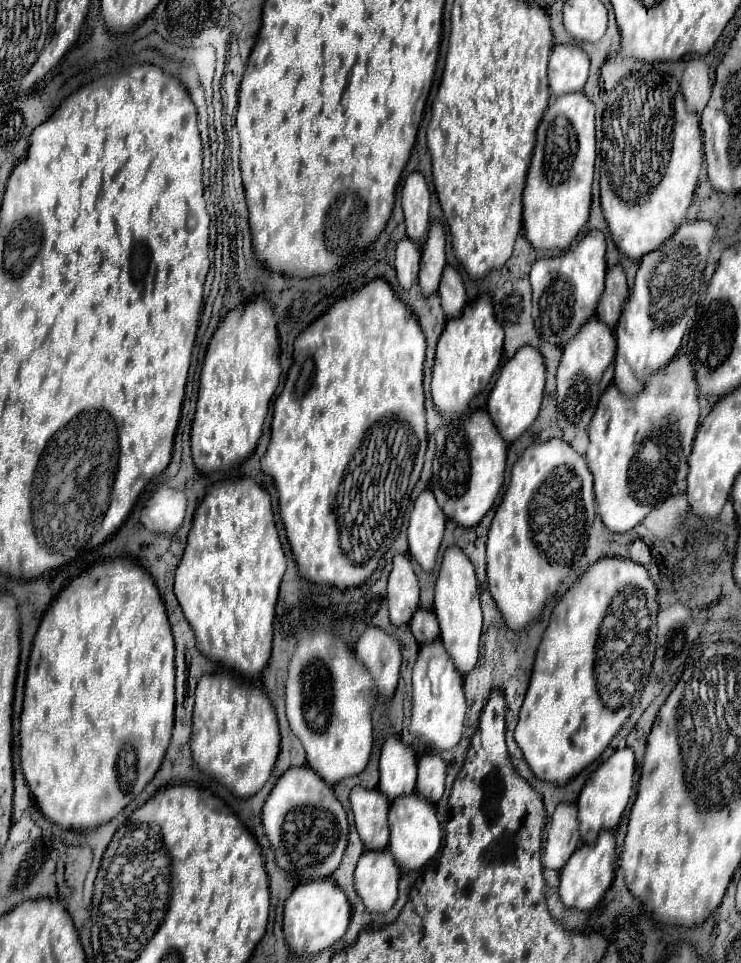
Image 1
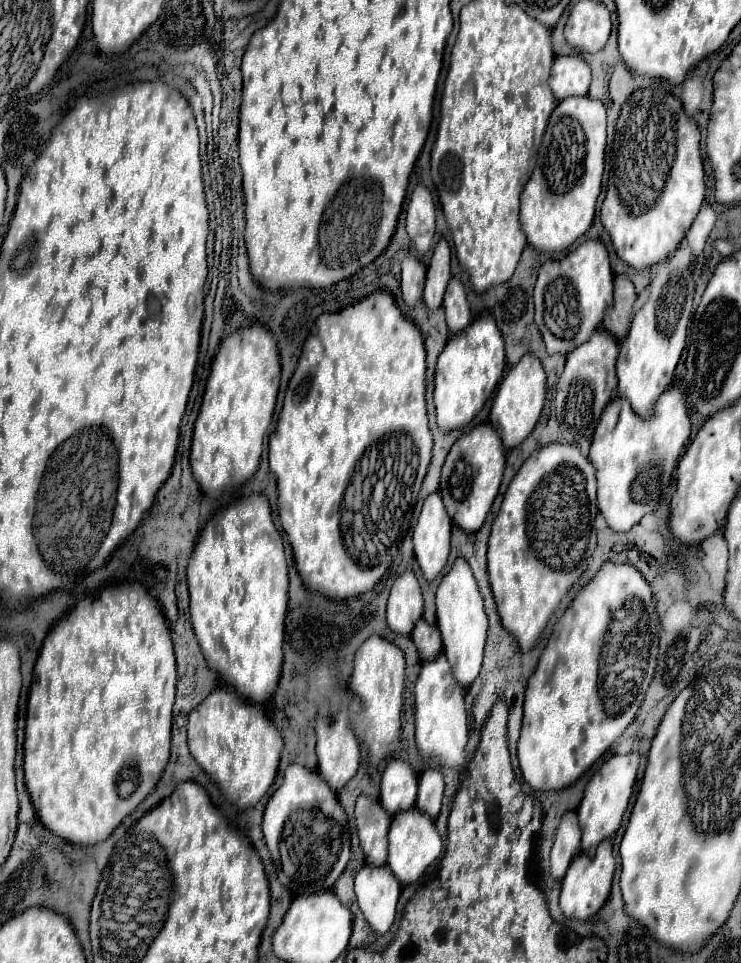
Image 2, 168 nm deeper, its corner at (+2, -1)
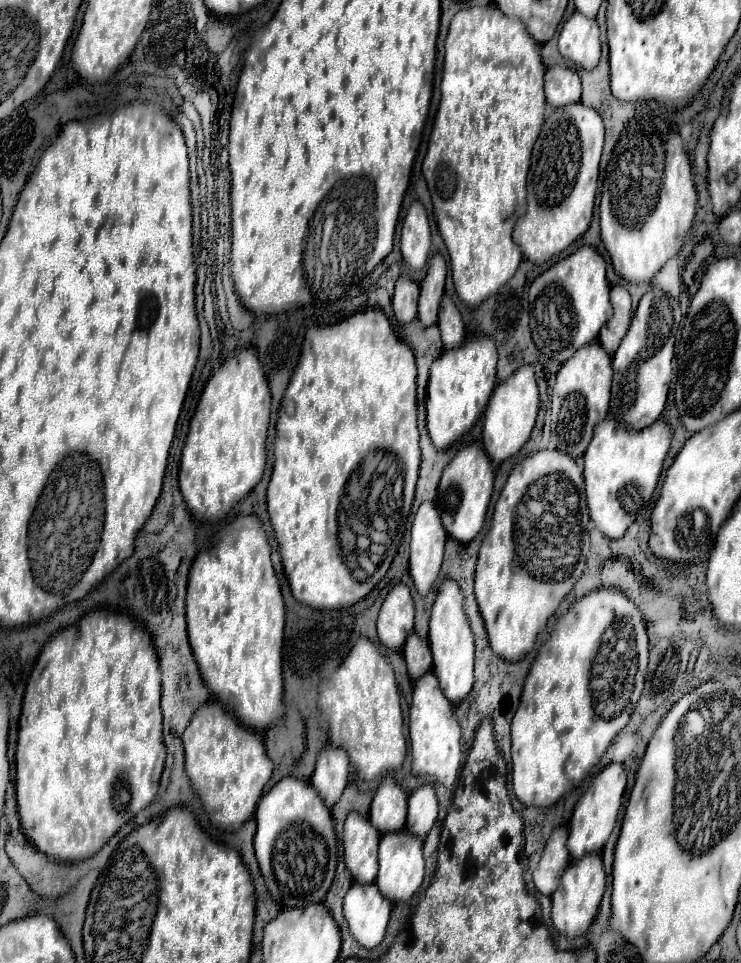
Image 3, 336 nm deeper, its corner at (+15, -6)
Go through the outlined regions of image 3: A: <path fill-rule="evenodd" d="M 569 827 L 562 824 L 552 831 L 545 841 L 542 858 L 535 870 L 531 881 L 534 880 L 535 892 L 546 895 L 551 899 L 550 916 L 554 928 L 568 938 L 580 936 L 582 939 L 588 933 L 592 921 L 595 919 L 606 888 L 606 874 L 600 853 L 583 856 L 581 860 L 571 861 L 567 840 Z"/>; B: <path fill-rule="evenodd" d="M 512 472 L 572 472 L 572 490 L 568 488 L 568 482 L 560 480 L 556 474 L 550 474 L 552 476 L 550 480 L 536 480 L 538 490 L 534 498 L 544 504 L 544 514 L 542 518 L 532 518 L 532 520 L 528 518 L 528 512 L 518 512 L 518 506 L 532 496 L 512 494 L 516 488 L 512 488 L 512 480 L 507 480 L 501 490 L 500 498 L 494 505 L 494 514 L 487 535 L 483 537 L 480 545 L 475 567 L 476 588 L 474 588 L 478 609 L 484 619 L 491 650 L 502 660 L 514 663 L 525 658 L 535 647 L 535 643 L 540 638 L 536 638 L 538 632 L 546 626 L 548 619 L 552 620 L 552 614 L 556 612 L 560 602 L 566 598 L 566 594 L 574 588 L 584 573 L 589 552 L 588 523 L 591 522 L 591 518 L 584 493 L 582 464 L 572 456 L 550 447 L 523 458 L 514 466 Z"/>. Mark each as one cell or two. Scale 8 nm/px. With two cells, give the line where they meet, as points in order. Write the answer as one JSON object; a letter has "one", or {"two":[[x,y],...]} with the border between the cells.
{"A":{"two":[[571,861],[560,878],[559,886],[550,897]]},"B":"one"}

